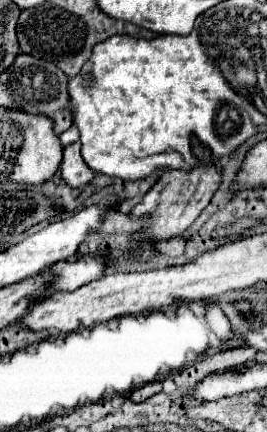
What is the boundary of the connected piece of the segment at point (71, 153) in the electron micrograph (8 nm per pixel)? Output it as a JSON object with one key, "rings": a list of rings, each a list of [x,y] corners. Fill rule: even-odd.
{"rings":[[[79,141],[67,145],[63,149],[63,163],[61,163],[61,173],[63,173],[63,179],[71,185],[71,187],[83,187],[87,185],[95,173],[87,167],[87,163],[81,159],[81,145]]]}

